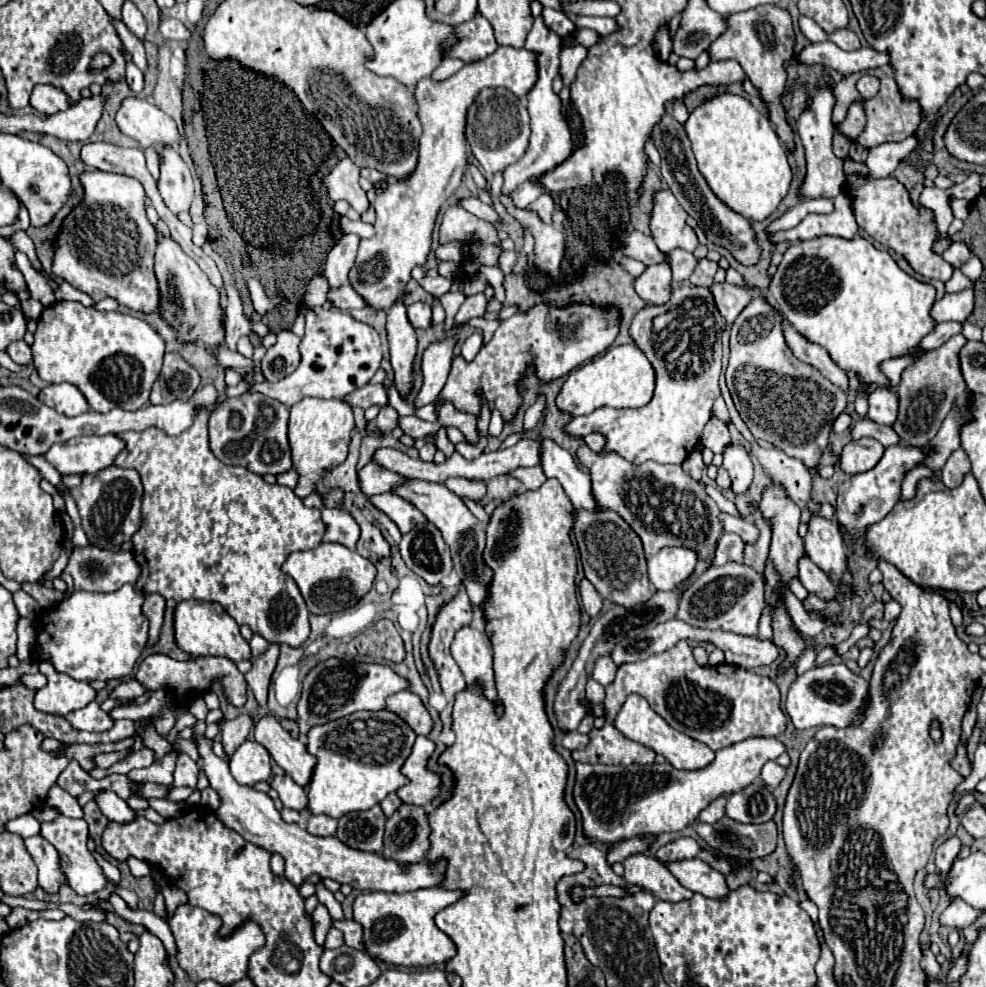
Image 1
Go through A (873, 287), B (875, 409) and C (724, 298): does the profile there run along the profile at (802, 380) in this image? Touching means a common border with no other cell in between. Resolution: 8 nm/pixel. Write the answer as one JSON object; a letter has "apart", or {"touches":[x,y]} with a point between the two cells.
{"A":{"touches":[775,305]},"B":"apart","C":{"touches":[743,309]}}

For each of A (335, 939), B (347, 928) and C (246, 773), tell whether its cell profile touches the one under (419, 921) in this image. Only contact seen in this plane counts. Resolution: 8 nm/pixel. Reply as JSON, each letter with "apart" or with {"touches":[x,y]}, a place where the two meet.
{"A":"apart","B":{"touches":[362,932]},"C":"apart"}

